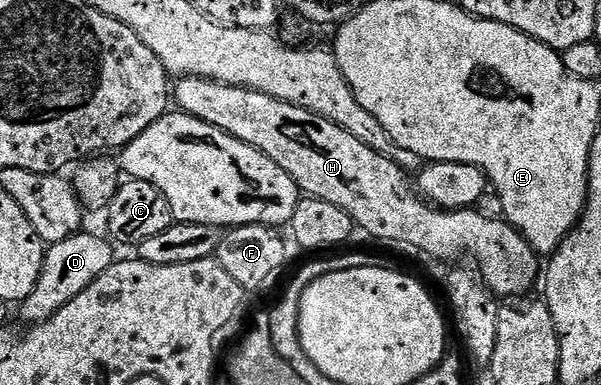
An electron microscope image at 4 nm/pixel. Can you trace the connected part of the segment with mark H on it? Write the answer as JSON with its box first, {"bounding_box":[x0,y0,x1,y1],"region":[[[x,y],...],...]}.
{"bounding_box":[173,77,540,299],"region":[[[203,77],[176,80],[173,101],[190,117],[200,117],[261,150],[293,178],[306,196],[341,207],[358,228],[360,225],[379,241],[396,241],[439,261],[455,261],[462,253],[468,253],[475,257],[474,268],[483,284],[499,299],[519,297],[534,287],[538,277],[540,280],[540,254],[506,220],[490,221],[475,213],[479,211],[474,208],[440,211],[432,207],[417,192],[398,160],[381,156],[337,123],[313,111],[252,89],[206,81]]]}

